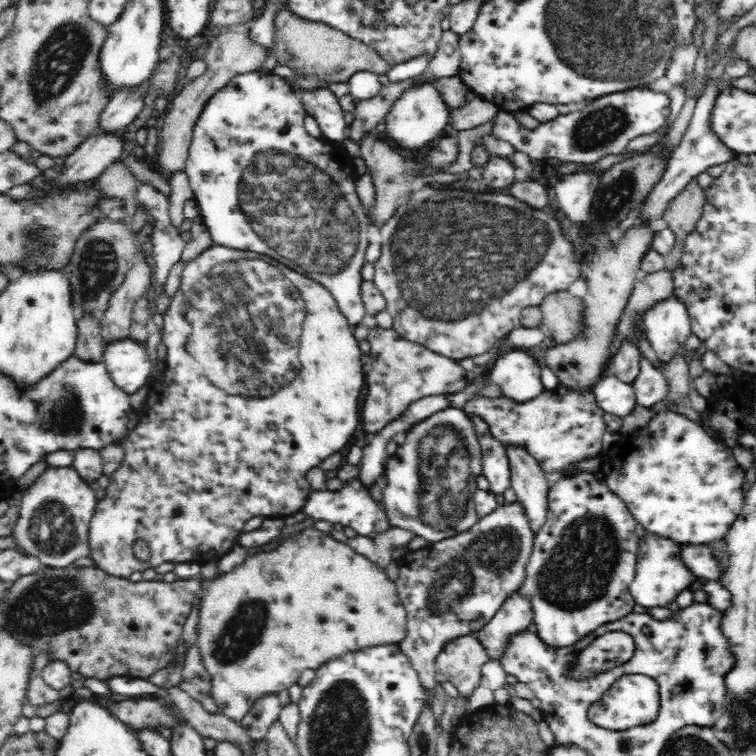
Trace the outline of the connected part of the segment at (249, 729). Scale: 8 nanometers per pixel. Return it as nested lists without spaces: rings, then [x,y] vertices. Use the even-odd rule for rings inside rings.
[[[276,693],[262,696],[255,700],[250,710],[238,722],[252,740],[259,741],[266,737],[268,728],[277,720],[283,704]]]

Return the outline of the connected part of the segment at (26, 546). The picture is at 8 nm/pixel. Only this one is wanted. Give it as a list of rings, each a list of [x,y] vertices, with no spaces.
[[[72,465],[48,466],[21,496],[18,516],[10,533],[15,547],[54,568],[66,568],[78,558],[88,558],[89,522],[98,502],[94,491]]]

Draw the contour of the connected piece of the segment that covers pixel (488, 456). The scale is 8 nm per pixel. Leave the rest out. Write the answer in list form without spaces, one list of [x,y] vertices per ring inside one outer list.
[[[468,415],[468,419],[472,421],[472,429],[480,443],[481,473],[490,483],[488,490],[494,496],[502,495],[511,487],[511,470],[506,449],[491,436],[487,422],[480,416]]]

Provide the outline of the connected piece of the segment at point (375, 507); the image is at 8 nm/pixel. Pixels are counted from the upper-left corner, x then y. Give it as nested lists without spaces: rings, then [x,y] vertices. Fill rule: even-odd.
[[[357,478],[345,481],[342,488],[336,491],[312,490],[302,511],[316,520],[326,520],[332,524],[341,524],[343,527],[350,526],[362,536],[374,536],[394,527],[387,518],[383,502],[375,500],[370,495],[370,486],[365,486]]]

